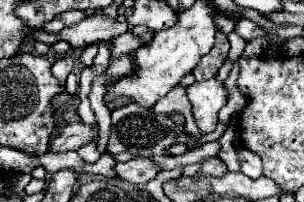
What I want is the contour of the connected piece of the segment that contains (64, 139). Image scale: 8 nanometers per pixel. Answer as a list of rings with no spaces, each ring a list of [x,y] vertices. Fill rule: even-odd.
[[[76,121],[58,131],[58,135],[52,139],[50,151],[52,153],[78,151],[82,145],[92,143],[96,137],[98,137],[98,125],[86,125],[82,121]]]

